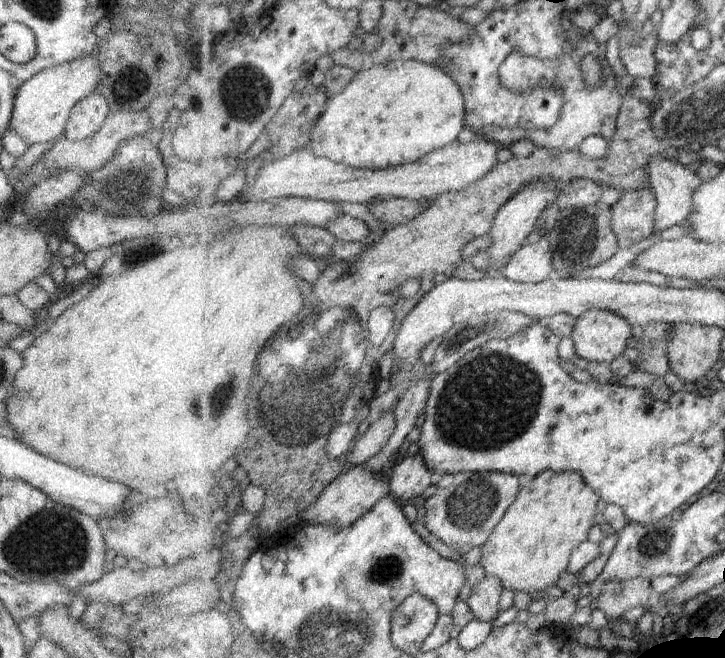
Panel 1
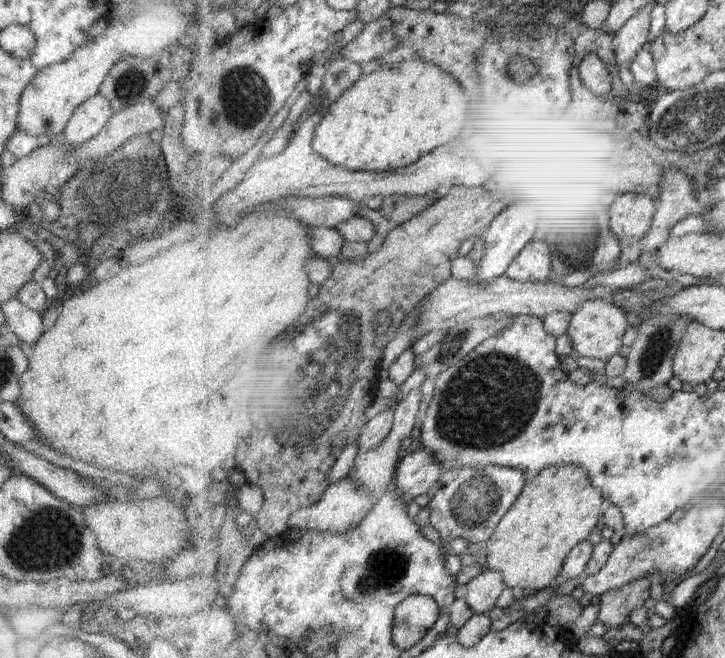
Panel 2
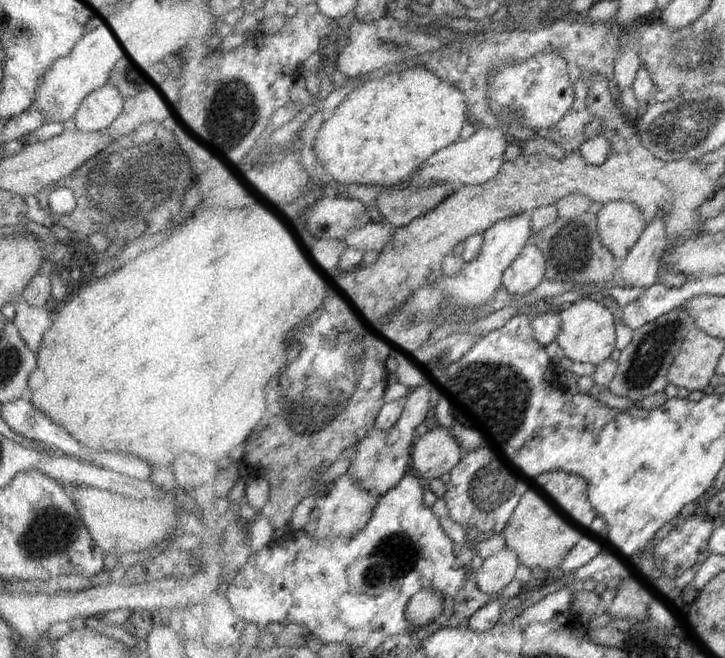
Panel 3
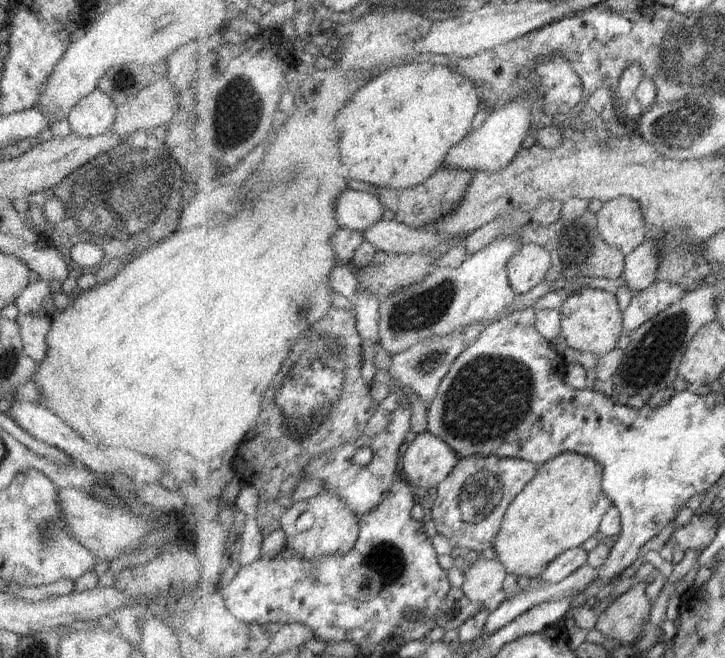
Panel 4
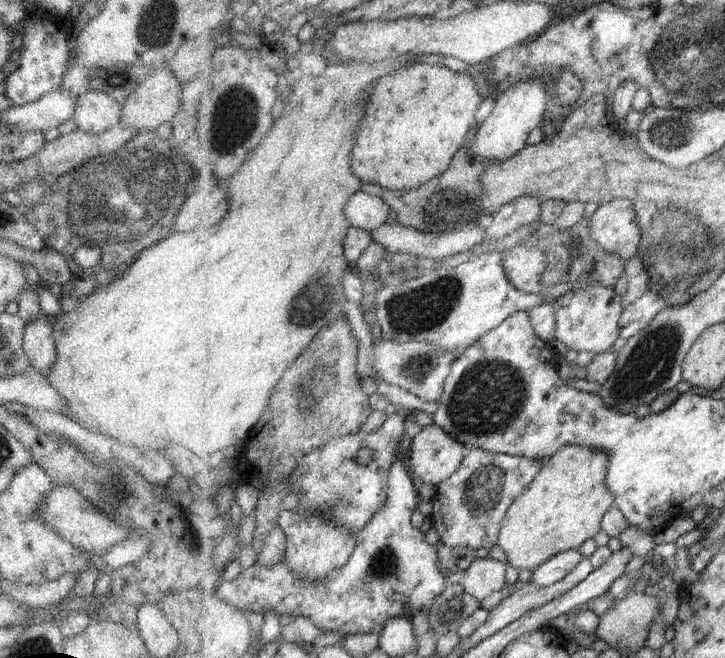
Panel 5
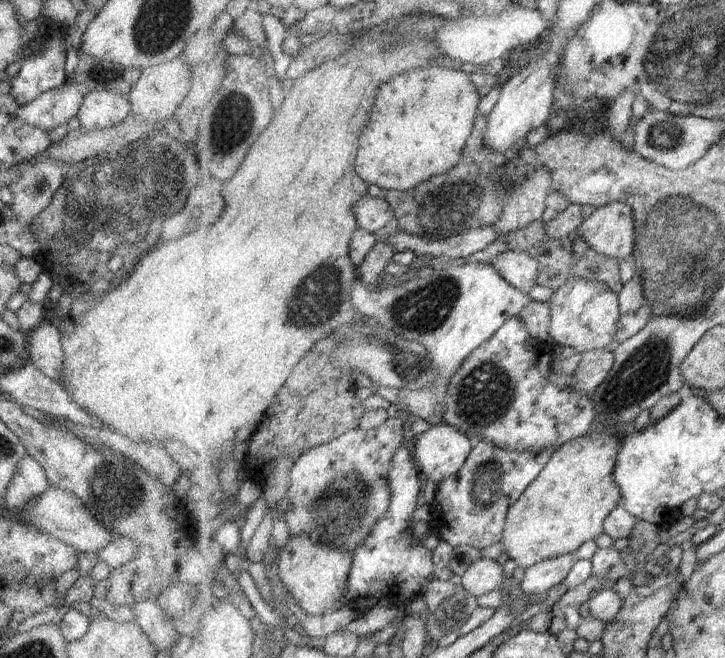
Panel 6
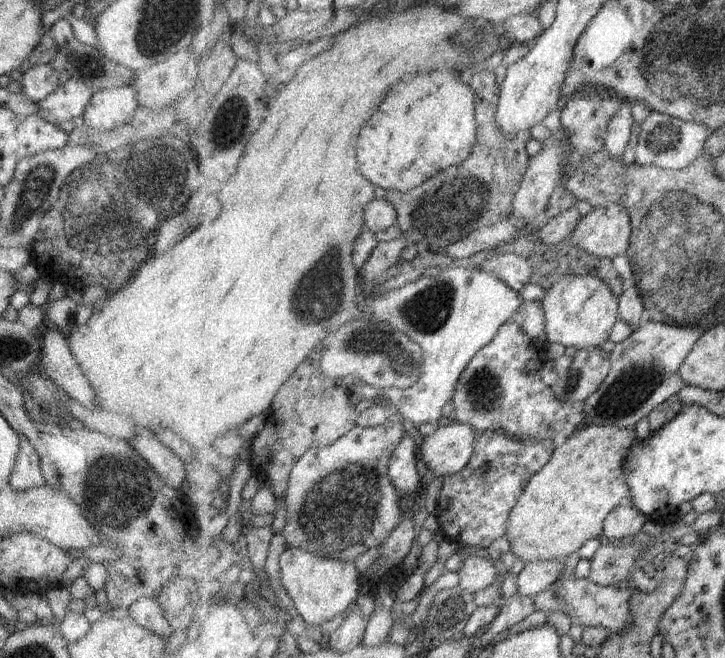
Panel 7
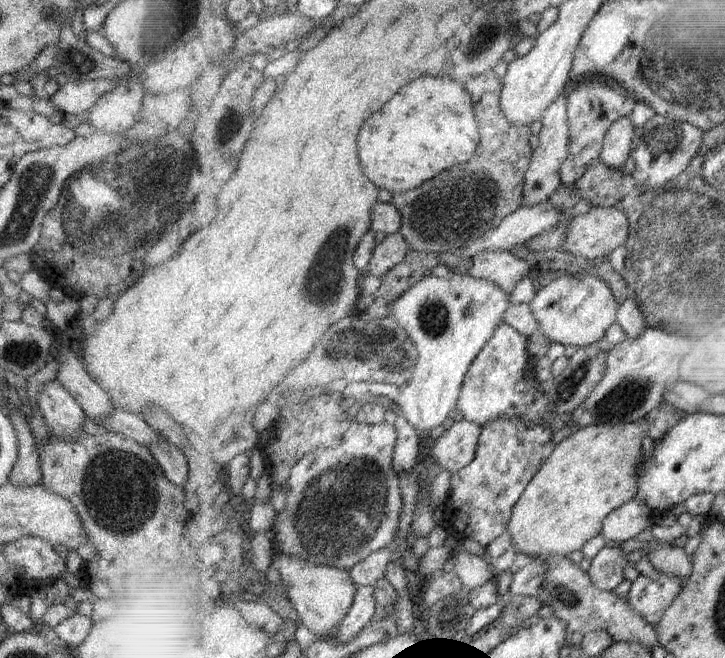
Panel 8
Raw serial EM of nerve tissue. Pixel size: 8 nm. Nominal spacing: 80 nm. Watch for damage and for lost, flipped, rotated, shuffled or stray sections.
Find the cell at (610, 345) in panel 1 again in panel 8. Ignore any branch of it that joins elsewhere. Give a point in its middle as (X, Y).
(576, 311)

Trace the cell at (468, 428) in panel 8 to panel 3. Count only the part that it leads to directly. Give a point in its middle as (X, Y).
(438, 452)

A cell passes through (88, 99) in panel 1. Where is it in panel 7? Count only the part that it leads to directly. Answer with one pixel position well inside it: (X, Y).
(106, 110)

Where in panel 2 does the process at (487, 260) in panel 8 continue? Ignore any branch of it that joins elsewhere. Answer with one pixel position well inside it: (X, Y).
(534, 264)

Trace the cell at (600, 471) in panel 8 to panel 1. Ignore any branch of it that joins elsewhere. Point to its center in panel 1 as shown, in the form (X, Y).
(532, 548)

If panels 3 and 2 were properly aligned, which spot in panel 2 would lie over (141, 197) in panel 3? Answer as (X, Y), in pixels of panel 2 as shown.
(130, 208)

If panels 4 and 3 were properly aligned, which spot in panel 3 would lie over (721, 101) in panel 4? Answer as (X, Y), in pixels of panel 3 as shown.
(717, 105)

